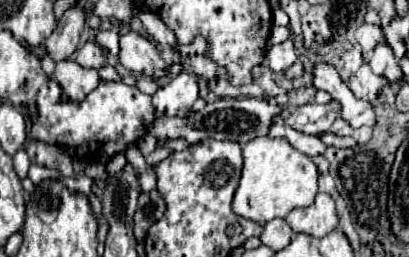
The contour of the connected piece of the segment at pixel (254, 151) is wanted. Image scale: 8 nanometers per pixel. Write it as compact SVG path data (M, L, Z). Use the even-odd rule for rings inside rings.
M255 137L243 147L243 173L235 191L233 211L257 223L285 217L295 207L309 207L313 203L317 179L317 165L299 153L285 137Z

